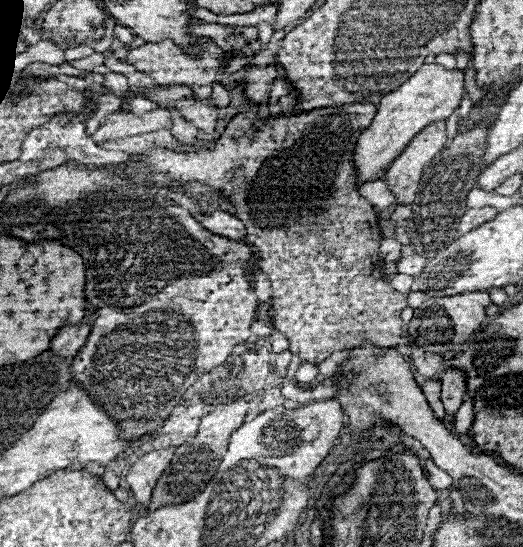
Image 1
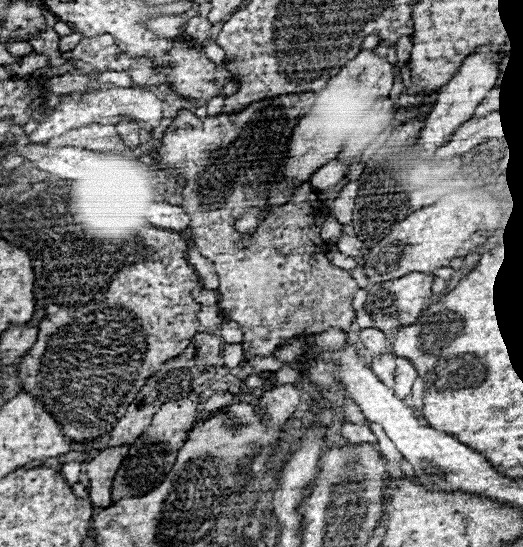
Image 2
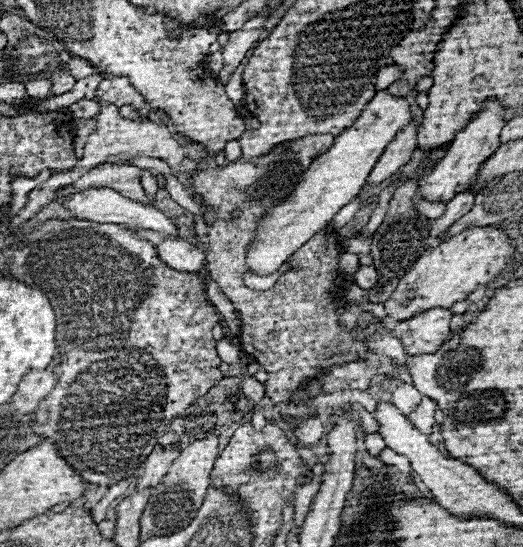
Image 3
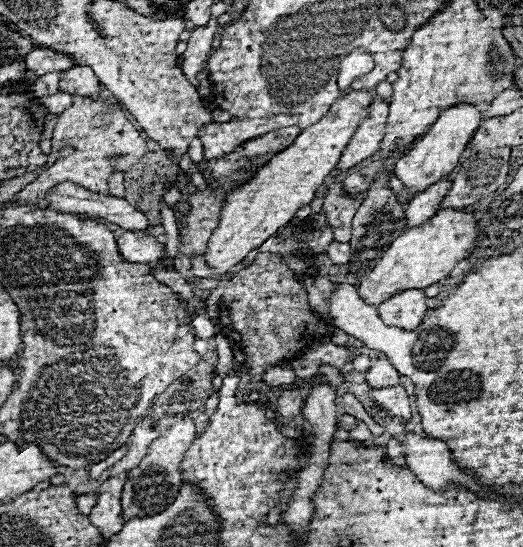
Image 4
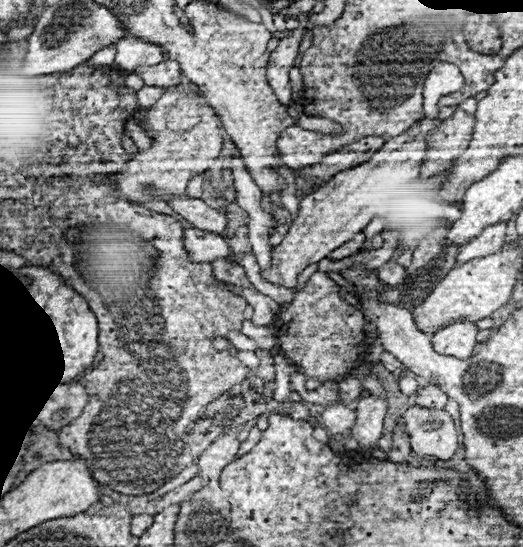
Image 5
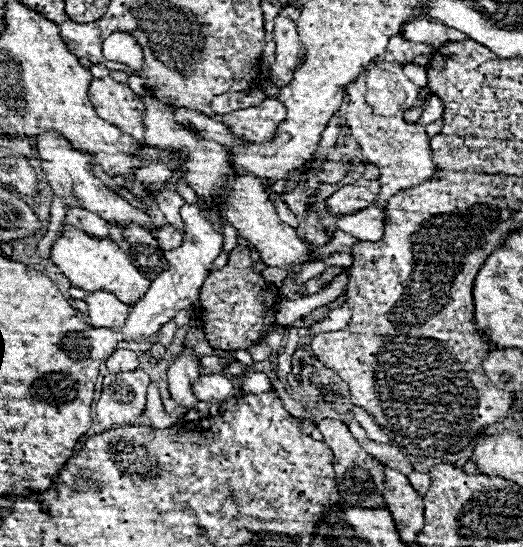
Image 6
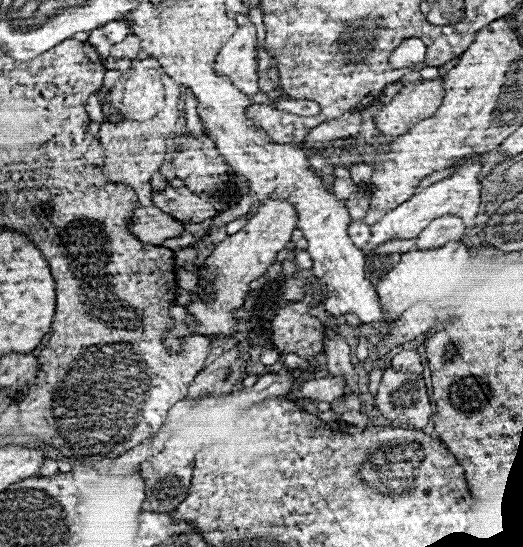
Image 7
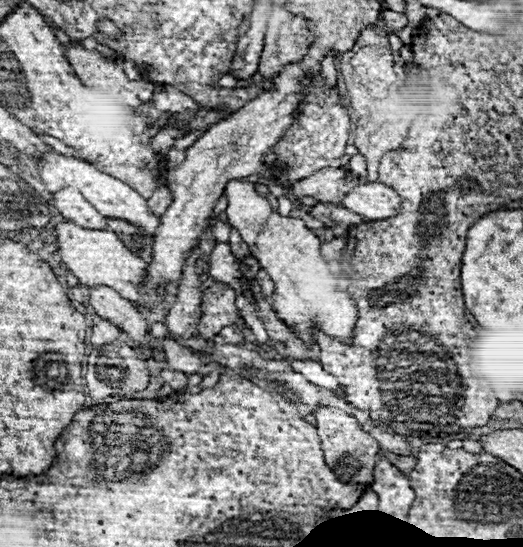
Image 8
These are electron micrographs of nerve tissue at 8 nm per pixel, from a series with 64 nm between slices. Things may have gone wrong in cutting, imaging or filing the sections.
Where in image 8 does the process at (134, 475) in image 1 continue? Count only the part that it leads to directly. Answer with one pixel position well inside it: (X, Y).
(392, 487)

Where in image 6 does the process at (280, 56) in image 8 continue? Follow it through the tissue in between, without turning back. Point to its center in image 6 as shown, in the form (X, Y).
(289, 54)

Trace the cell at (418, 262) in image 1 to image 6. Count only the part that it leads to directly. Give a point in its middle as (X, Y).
(168, 238)

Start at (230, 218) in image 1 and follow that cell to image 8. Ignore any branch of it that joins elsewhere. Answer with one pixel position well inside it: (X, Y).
(374, 200)

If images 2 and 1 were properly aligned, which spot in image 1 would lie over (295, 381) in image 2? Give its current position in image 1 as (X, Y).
(341, 396)

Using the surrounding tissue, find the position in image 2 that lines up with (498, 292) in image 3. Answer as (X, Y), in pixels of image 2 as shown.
(476, 258)

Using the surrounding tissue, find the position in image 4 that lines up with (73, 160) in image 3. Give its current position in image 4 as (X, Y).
(38, 153)

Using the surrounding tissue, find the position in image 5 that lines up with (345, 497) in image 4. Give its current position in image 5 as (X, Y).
(385, 522)

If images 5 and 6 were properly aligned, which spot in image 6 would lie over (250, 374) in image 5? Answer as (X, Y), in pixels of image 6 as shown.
(305, 350)

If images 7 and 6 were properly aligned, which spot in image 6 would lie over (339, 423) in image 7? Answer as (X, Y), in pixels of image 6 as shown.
(188, 419)

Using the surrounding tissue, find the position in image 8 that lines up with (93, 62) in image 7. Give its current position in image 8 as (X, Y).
(424, 38)

